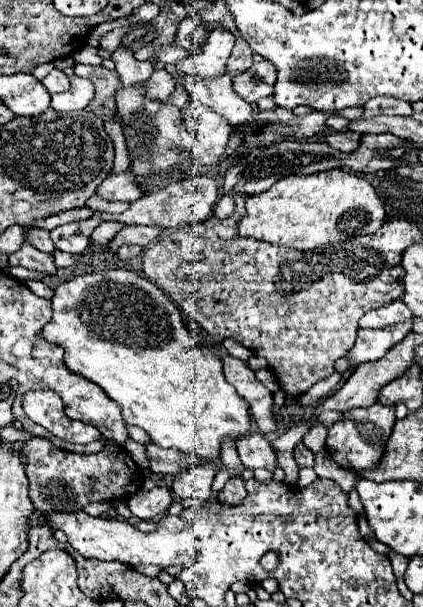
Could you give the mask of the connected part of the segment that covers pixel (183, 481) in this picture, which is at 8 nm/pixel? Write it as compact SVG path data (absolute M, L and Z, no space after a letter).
M199 464L199 466L193 466L193 468L177 474L171 484L171 490L179 500L185 500L185 498L207 500L207 498L211 498L213 476L215 476L213 468Z

